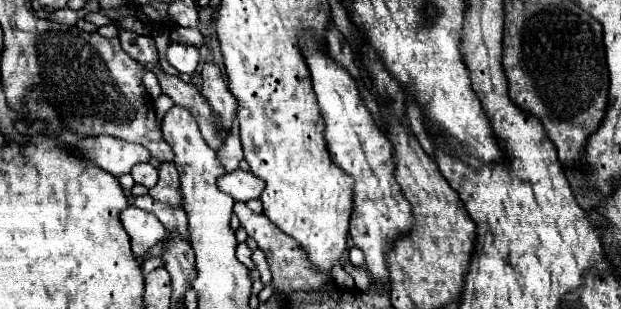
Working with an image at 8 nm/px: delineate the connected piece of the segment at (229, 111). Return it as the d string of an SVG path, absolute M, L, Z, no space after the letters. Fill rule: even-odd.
M204 61L202 63L202 79L204 79L202 95L208 99L212 111L220 115L222 127L230 129L232 119L236 117L236 99L228 91L222 69L216 63Z

